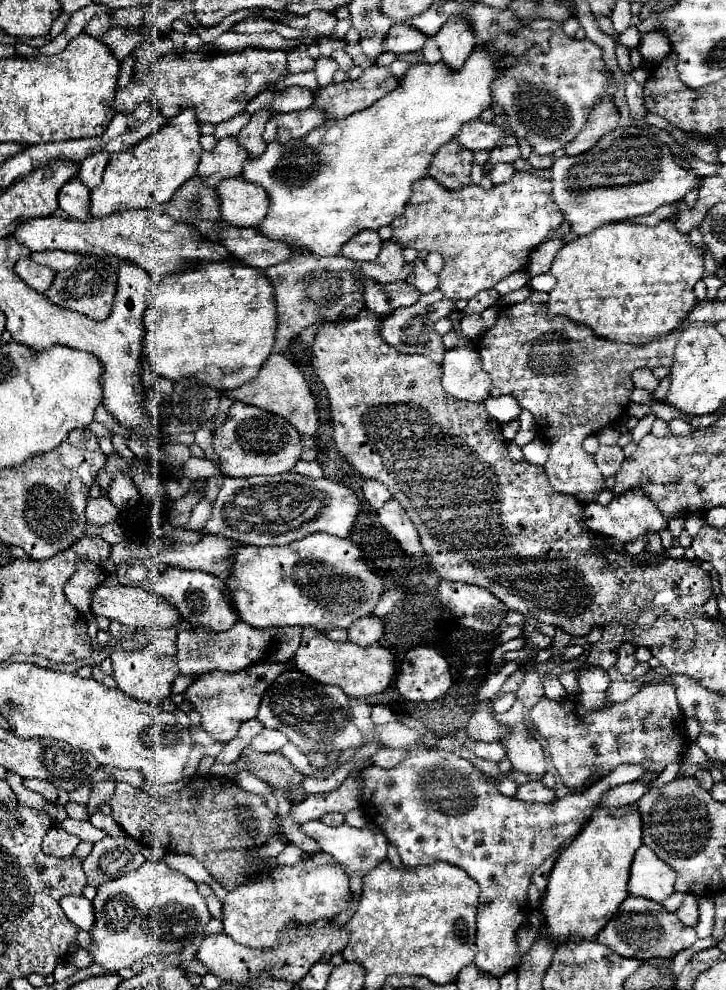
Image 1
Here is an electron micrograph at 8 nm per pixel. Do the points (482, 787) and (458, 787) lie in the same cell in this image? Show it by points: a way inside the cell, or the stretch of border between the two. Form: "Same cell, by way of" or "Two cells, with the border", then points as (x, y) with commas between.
Same cell, by way of (470, 790)

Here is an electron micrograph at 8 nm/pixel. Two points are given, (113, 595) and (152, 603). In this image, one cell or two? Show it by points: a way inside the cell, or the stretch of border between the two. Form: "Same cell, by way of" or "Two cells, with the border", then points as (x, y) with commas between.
Same cell, by way of (133, 604)

